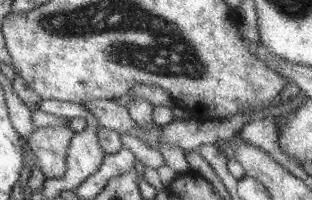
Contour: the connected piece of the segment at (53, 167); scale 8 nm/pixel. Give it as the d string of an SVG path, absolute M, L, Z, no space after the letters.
M66 123L34 129L28 136L29 147L46 179L65 175L68 147L73 136L73 130Z

